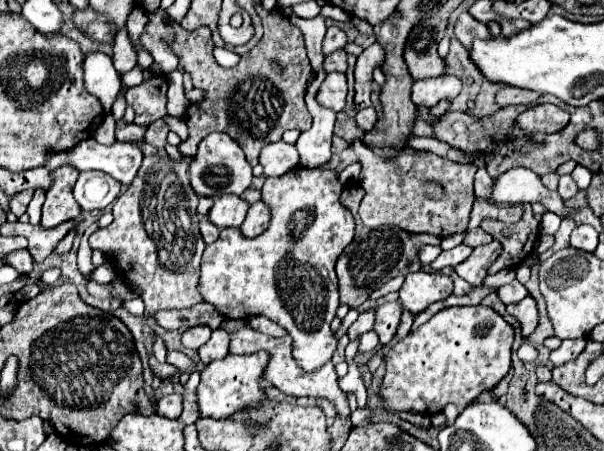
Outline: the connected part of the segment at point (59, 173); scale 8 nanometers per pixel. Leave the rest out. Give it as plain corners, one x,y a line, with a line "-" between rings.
60,167
54,173
54,183
50,191
46,193
46,201
42,207
42,227
52,229
64,221
78,219
80,205
76,205
76,199
72,197
72,185
76,183
78,171
72,167

